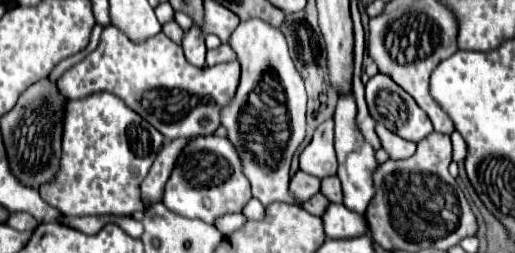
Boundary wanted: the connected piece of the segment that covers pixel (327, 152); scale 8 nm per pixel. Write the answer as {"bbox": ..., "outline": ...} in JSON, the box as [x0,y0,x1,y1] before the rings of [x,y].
{"bbox":[301,121,337,179],"outline":[[[325,121],[317,127],[311,143],[301,153],[301,169],[319,179],[337,175],[337,157],[333,149],[333,121]]]}

